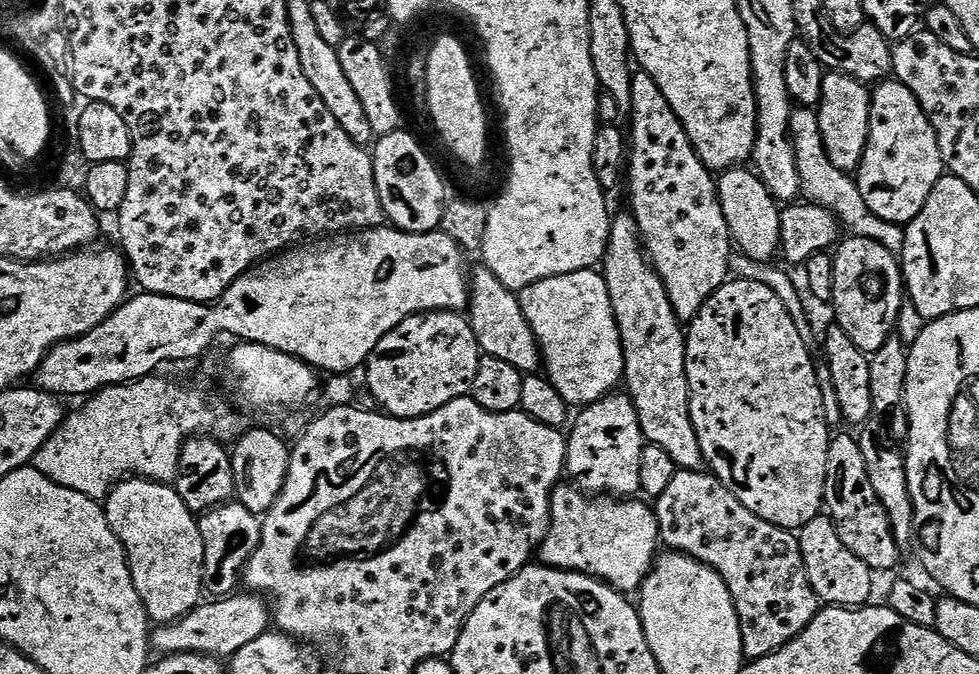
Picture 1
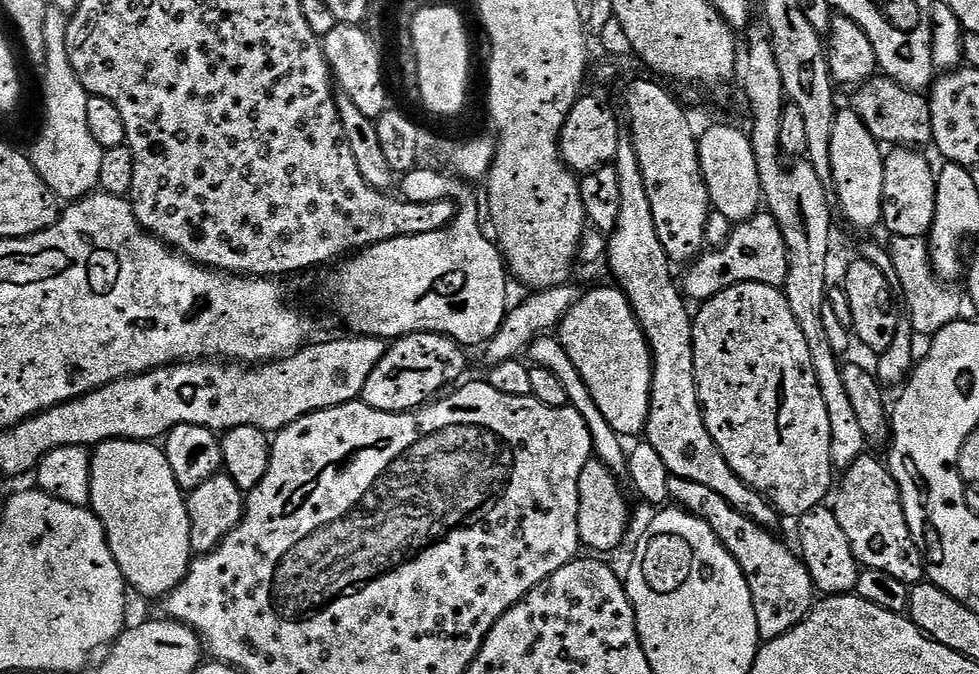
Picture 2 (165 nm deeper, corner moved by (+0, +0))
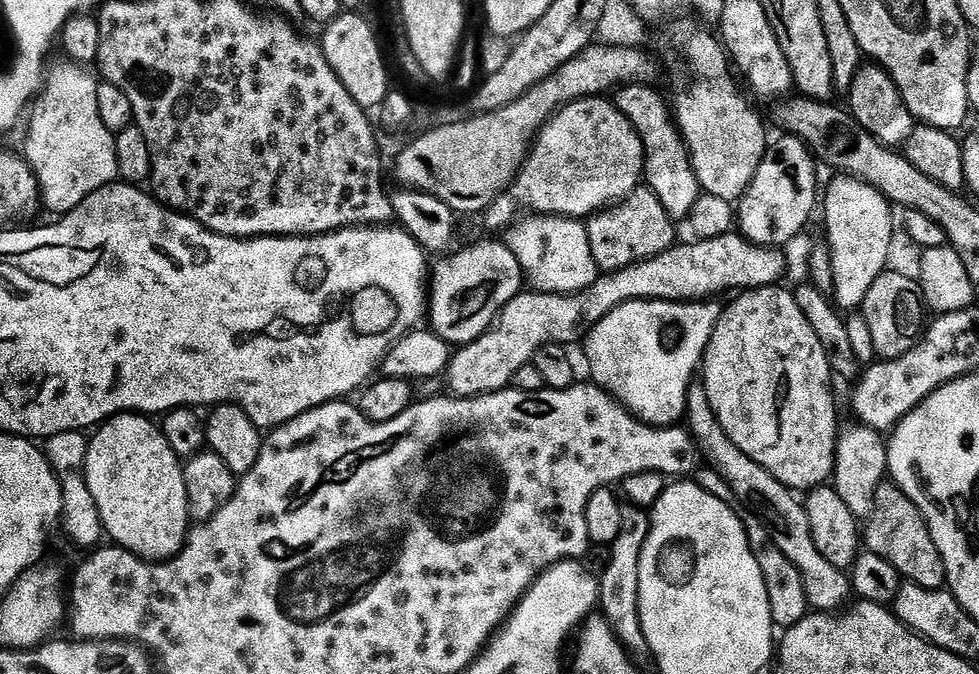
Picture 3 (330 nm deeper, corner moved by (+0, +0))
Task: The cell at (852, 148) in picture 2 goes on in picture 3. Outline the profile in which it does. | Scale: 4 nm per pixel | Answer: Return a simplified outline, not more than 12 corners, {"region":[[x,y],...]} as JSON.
{"region":[[836,174],[822,196],[834,300],[863,305],[889,267],[894,208]]}

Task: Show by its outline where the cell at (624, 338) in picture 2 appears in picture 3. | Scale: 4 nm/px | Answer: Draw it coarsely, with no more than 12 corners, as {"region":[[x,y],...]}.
{"region":[[631,300],[583,341],[591,383],[676,426],[716,302]]}

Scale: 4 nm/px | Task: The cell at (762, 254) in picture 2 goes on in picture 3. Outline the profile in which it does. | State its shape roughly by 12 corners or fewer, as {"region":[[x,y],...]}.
{"region":[[677,243],[581,292],[521,290],[446,369],[460,398],[503,392],[547,344],[579,345],[631,300],[771,288],[780,248]]}

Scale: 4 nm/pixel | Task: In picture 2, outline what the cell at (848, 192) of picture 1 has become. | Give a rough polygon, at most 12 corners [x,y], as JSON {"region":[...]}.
{"region":[[929,241],[890,251],[917,337],[961,319],[960,296],[932,268]]}

